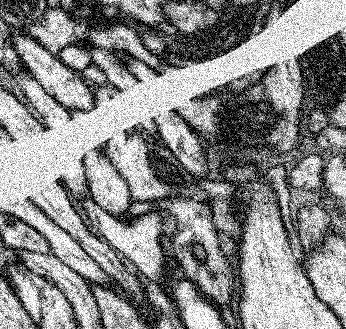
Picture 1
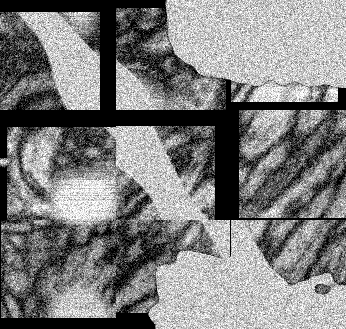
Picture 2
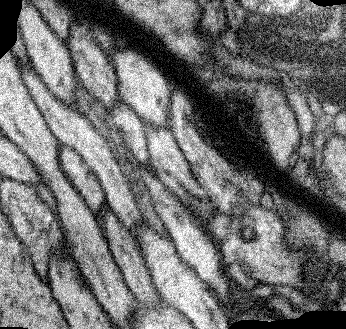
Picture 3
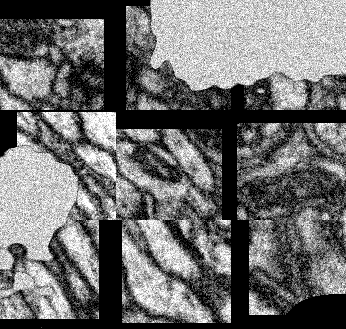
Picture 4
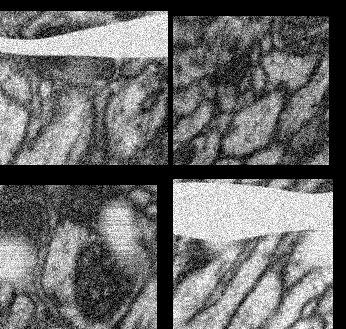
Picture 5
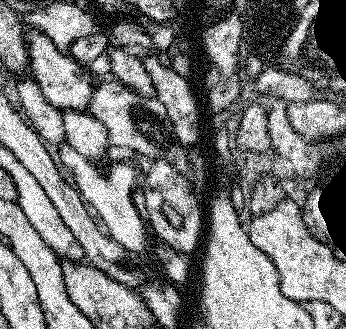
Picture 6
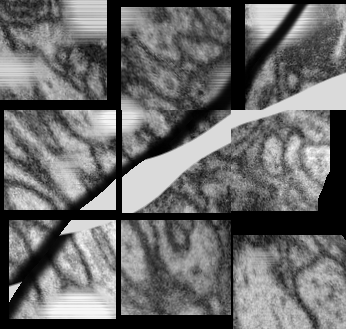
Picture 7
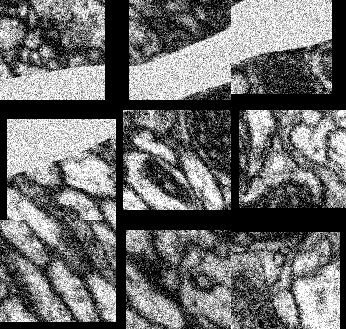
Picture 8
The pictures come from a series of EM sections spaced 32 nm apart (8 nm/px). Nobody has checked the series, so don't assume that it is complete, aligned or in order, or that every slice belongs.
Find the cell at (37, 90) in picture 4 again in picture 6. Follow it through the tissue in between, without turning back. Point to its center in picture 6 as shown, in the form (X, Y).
(62, 22)

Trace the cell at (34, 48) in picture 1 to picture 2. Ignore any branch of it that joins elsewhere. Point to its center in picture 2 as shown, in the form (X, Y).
(273, 121)

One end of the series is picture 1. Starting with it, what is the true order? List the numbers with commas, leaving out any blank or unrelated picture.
1, 6, 7, 5, 4, 8, 3, 2

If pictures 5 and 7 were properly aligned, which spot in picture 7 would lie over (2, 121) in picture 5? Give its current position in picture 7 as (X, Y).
(323, 289)

